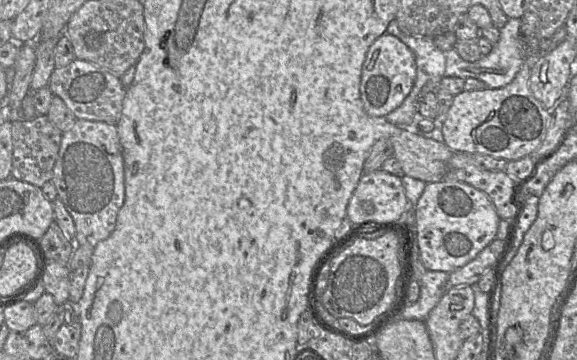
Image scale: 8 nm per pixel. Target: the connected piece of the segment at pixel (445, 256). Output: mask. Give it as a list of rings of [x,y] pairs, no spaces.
[[[456,180],[428,183],[415,205],[416,241],[427,270],[452,273],[473,260],[495,238],[500,218],[481,190]]]

